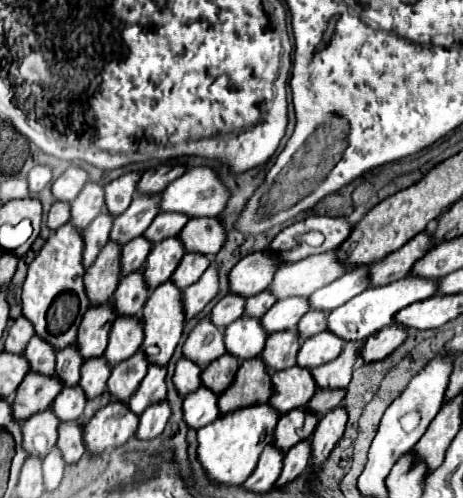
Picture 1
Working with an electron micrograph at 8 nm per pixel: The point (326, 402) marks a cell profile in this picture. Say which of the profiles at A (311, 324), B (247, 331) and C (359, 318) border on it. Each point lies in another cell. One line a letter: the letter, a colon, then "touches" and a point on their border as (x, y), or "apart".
A: apart
B: apart
C: apart

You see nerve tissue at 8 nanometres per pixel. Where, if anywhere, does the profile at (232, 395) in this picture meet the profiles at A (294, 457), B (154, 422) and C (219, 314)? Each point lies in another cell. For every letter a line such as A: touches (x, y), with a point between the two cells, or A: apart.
A: apart
B: apart
C: apart

